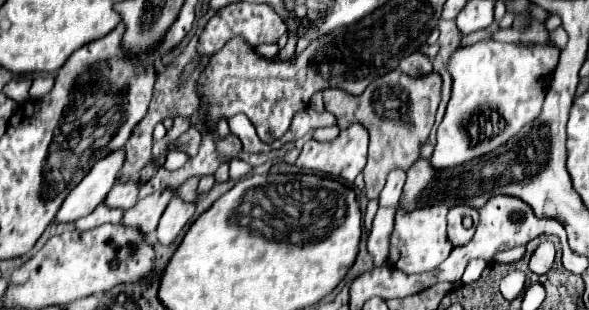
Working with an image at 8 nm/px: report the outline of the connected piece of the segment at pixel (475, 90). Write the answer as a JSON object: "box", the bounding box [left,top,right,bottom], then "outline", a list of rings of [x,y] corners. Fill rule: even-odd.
{"box":[431,39,559,169],"outline":[[[485,39],[457,49],[447,61],[453,87],[443,123],[437,127],[437,145],[431,165],[435,169],[447,169],[473,157],[483,157],[517,135],[529,121],[535,121],[541,115],[547,93],[543,79],[555,71],[557,61],[559,49],[553,45],[527,47]]]}

